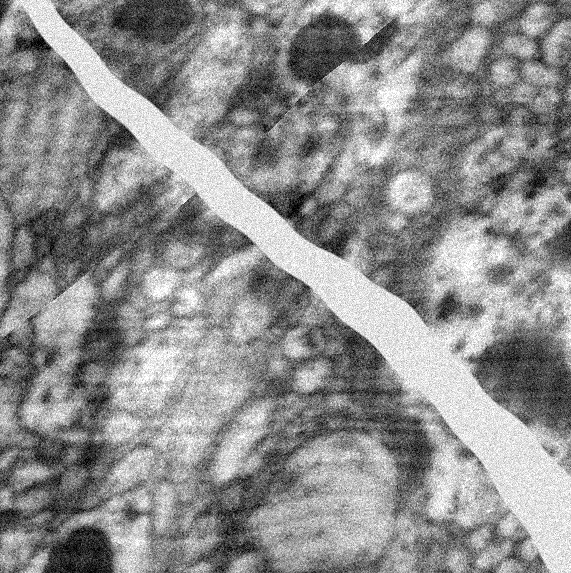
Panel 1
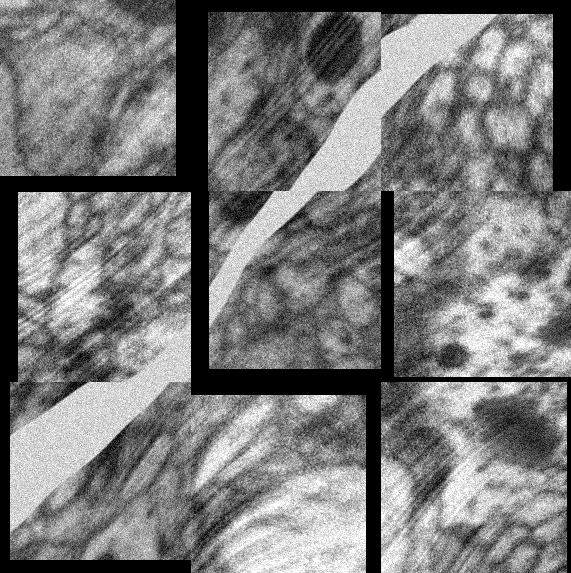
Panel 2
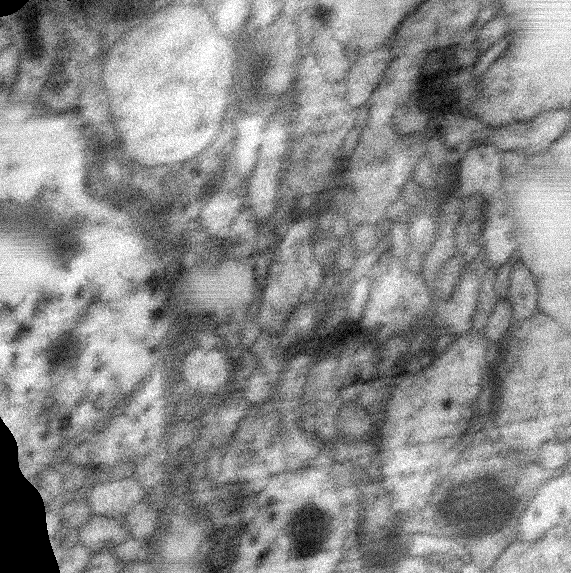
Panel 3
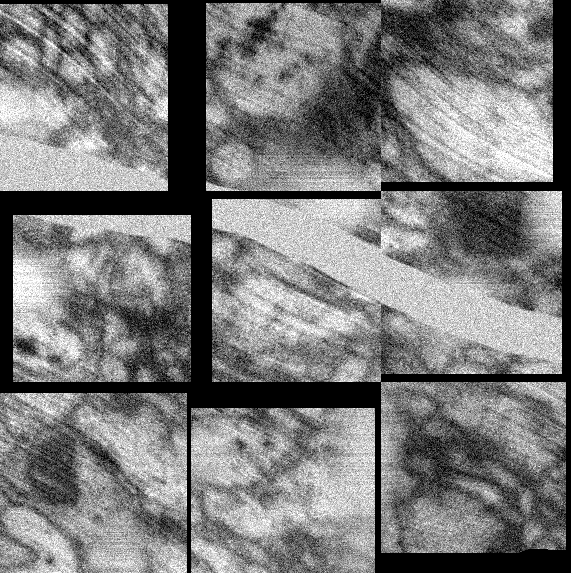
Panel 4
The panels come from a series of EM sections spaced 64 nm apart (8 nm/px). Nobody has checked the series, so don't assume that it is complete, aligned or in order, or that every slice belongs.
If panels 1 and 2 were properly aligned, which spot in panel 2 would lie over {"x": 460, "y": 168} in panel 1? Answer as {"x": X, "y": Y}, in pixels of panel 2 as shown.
{"x": 451, "y": 240}

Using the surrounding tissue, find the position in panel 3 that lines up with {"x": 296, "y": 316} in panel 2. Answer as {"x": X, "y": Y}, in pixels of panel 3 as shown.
{"x": 289, "y": 242}

